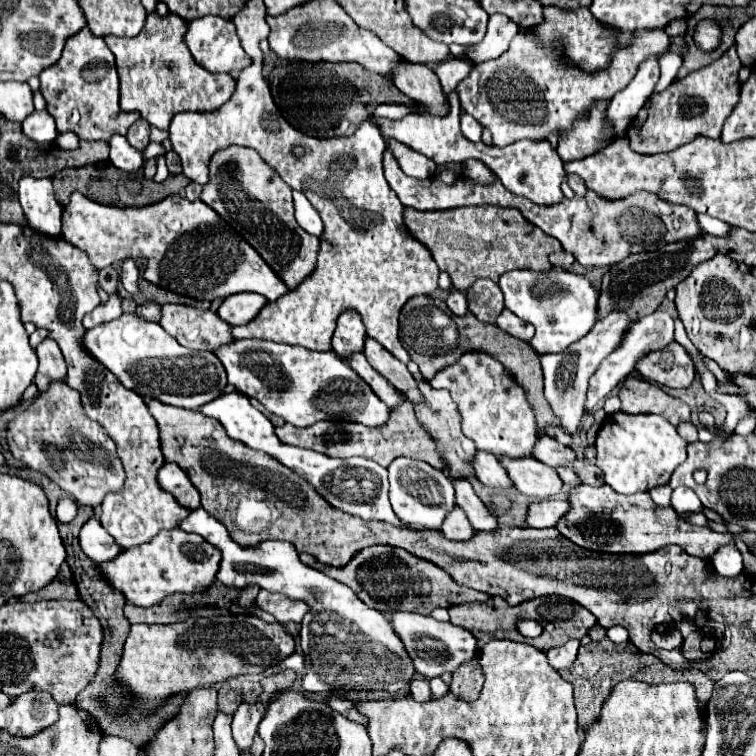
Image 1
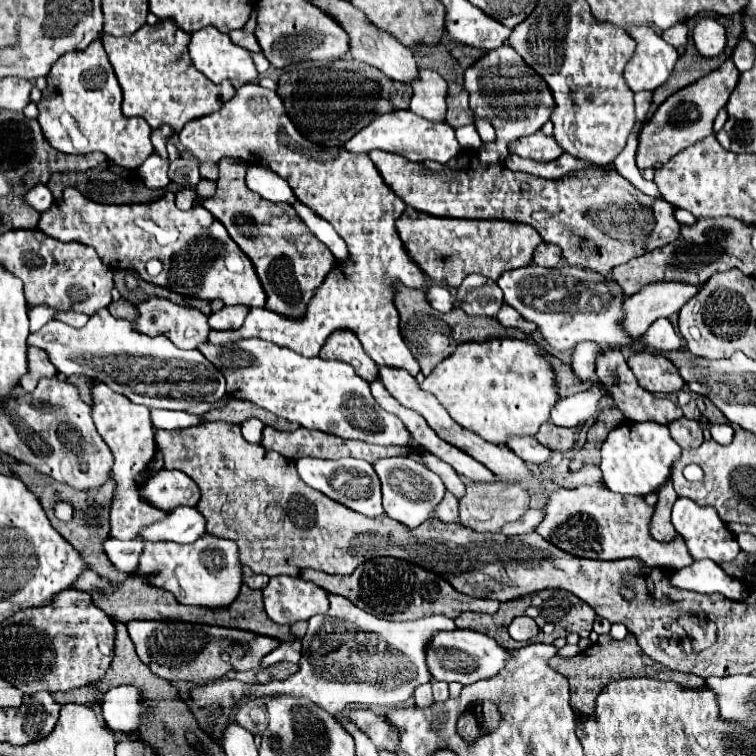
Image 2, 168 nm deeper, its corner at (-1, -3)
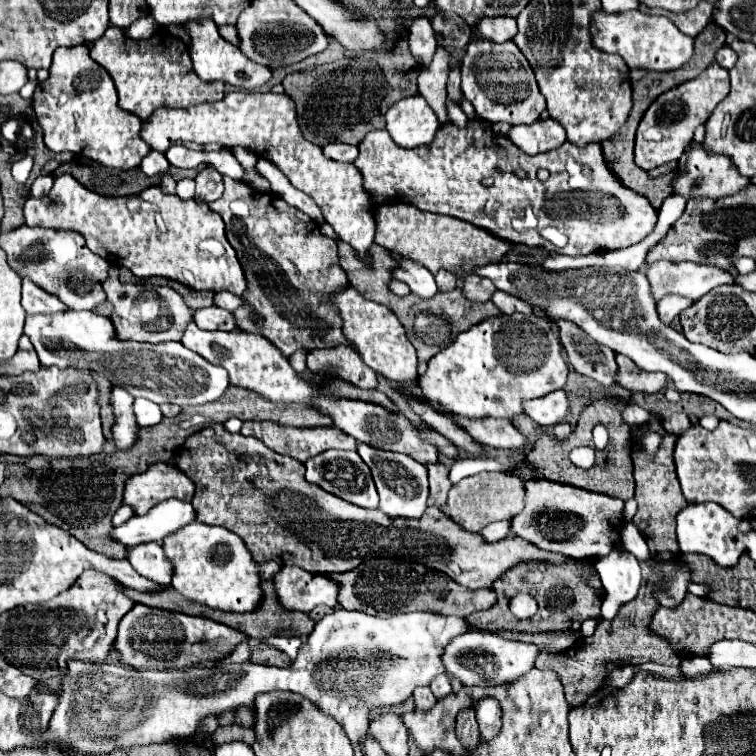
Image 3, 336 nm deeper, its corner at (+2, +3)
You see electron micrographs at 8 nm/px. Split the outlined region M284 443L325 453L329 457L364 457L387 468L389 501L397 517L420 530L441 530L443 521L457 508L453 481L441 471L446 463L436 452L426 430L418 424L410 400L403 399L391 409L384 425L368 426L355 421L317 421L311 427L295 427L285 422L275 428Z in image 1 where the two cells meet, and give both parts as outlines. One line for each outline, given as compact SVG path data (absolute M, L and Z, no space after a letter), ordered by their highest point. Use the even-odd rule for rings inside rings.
M407 398L391 409L388 421L384 425L368 426L355 421L336 420L317 421L311 427L295 427L285 422L282 426L275 428L275 433L282 442L289 445L312 449L314 452L325 453L335 458L364 457L379 463L384 468L398 457L419 459L438 470L446 465L436 452L429 434L426 434L426 430L418 424L413 405Z
M398 457L387 467L389 501L397 517L420 530L441 530L443 521L457 508L453 481L443 473L419 459Z

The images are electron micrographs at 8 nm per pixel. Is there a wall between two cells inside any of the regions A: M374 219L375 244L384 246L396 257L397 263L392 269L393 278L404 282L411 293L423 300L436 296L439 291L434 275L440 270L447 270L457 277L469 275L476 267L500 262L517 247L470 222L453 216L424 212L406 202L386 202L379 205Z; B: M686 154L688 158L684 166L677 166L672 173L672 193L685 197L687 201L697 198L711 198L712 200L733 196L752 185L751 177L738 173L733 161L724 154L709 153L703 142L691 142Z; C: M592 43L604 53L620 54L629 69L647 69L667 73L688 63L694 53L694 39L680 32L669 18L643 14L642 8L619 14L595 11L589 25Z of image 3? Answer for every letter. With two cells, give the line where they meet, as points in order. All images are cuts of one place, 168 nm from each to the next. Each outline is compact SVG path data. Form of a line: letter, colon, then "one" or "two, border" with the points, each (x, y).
A: two, border (396, 258), (406, 257), (417, 261), (434, 274)
B: one
C: one

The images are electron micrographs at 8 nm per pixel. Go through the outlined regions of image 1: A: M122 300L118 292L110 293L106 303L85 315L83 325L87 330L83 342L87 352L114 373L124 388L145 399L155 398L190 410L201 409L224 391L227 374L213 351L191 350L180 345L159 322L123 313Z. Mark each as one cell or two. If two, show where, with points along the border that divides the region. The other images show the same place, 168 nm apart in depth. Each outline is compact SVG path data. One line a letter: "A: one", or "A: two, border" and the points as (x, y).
A: two, border (123, 314), (105, 323), (87, 330)

